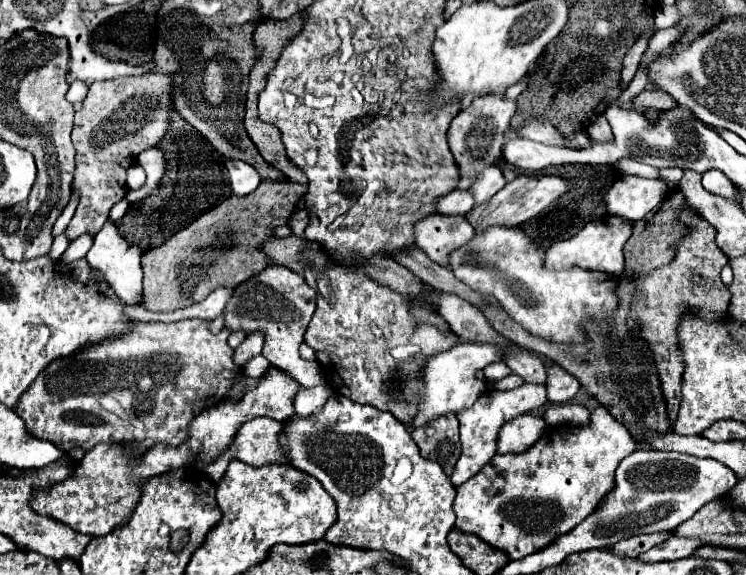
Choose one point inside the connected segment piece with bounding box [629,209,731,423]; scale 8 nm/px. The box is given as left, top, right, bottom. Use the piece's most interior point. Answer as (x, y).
(690, 282)

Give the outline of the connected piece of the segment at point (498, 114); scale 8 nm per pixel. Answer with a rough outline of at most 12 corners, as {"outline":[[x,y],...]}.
{"outline":[[485,95],[451,121],[447,139],[469,189],[501,157],[517,103]]}

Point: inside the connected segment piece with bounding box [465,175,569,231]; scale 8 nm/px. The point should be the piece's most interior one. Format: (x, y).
(523, 198)

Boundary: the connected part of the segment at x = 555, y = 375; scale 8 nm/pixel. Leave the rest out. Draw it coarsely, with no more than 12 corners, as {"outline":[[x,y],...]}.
{"outline":[[563,367],[547,369],[547,397],[567,403],[579,381]]}

